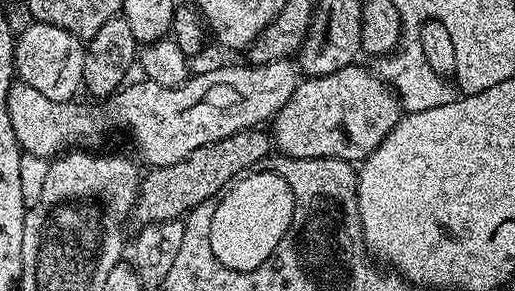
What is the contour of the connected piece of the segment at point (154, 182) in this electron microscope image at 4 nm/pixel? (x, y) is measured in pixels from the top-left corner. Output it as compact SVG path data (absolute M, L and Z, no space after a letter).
M261 128L241 129L216 143L208 143L204 147L196 147L192 155L188 155L180 163L160 165L149 170L150 174L143 176L140 181L140 192L134 203L132 221L135 226L151 225L161 221L176 221L190 212L206 199L215 199L233 182L247 171L261 166L272 153L272 137L269 132L261 133Z

